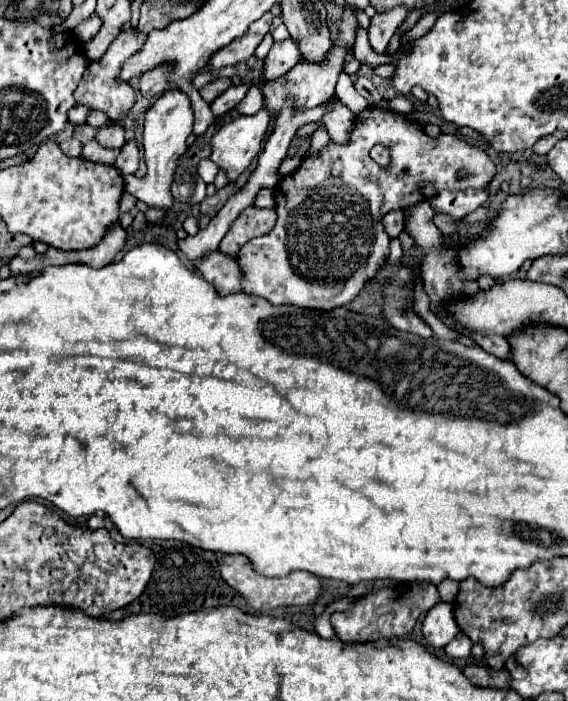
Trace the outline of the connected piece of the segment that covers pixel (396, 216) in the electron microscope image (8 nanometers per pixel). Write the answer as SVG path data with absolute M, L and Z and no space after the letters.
M401 210L385 214L381 222L383 222L385 232L387 232L391 238L397 238L397 236L403 232L403 228L405 228L405 216L403 216Z

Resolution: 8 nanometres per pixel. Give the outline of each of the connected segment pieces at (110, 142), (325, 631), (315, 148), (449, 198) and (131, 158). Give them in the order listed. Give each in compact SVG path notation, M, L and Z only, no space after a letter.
M107 124L97 130L95 140L105 148L121 148L125 144L125 132L121 124Z
M327 610L323 614L319 614L319 616L313 618L313 630L319 636L323 636L323 638L333 638L335 636L335 630L333 630L333 626L329 622L329 612Z
M317 126L317 130L311 134L311 150L309 152L319 152L321 148L325 148L329 142L329 134L325 130L325 126Z
M467 188L467 190L461 190L461 192L443 190L435 198L431 198L429 204L431 204L435 214L447 214L453 220L463 220L467 214L475 212L487 200L489 200L489 194L485 190Z
M129 140L123 148L121 154L115 162L115 168L125 176L125 174L135 174L139 168L139 148L135 144L135 140Z

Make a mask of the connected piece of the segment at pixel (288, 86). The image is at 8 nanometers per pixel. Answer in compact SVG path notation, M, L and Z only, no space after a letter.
M347 6L347 8L343 10L341 26L339 26L339 38L337 38L337 42L333 44L331 52L327 54L327 58L325 58L323 62L319 62L319 64L307 62L307 60L305 60L305 62L299 62L299 64L293 66L285 76L281 76L281 78L275 80L275 82L267 82L267 84L263 86L265 104L267 104L269 110L273 110L273 112L279 114L279 110L281 110L281 106L283 106L283 102L285 102L287 98L293 98L297 108L315 108L315 106L319 106L319 104L323 104L325 100L331 98L331 94L335 92L335 82L337 82L337 78L339 78L339 74L341 74L341 70L343 70L343 64L345 64L345 56L347 56L347 52L349 52L349 50L353 48L353 44L355 44L355 34L357 34L357 28L359 28L357 10L359 10L357 6Z

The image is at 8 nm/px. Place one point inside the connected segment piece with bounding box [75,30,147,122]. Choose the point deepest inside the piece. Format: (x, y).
(98, 89)

